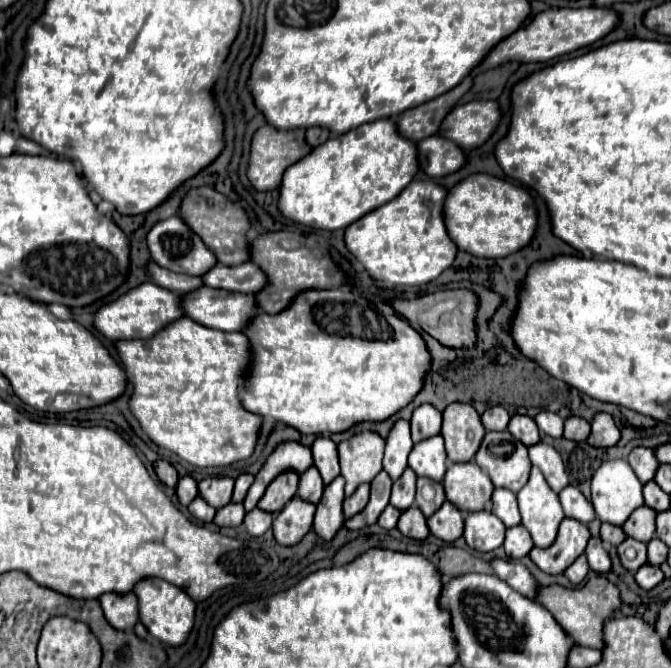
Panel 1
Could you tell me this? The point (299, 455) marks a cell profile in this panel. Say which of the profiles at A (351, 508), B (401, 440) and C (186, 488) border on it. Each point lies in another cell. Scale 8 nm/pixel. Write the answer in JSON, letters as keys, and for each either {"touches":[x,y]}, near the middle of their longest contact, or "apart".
{"A":"apart","B":"apart","C":"apart"}

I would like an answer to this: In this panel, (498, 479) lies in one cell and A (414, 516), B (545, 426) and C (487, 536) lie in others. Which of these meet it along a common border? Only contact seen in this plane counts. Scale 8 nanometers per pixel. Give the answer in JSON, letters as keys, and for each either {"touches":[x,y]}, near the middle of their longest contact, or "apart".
{"A":"apart","B":"apart","C":"apart"}

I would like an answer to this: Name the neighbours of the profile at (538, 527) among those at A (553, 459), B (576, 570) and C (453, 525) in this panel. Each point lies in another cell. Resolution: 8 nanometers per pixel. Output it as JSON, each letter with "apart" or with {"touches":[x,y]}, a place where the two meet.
{"A":{"touches":[545,478]},"B":"apart","C":"apart"}

